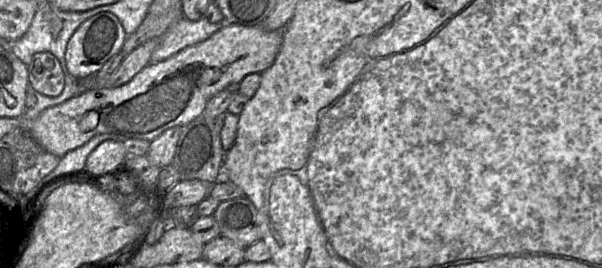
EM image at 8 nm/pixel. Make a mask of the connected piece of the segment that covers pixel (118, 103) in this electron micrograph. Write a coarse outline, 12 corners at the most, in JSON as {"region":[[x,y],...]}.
{"region":[[224,24],[116,88],[22,120],[59,158],[152,142],[271,67],[283,30]]}

